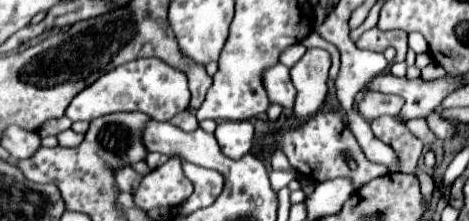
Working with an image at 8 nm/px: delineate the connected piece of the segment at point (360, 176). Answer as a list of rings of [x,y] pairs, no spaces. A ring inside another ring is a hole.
[[[318,112],[312,120],[308,120],[308,124],[282,130],[280,136],[266,136],[258,144],[260,144],[260,148],[270,148],[272,144],[280,146],[282,152],[288,156],[290,166],[294,166],[302,176],[308,176],[308,178],[314,178],[314,180],[332,180],[332,178],[338,178],[338,176],[350,176],[354,180],[356,188],[360,188],[362,184],[370,182],[372,178],[382,176],[382,166],[374,164],[370,168],[370,162],[364,158],[362,148],[358,146],[354,136],[348,134],[350,130],[344,122],[346,120],[340,112],[330,112],[330,114],[320,114]],[[348,158],[356,160],[356,164],[358,164],[356,170],[348,168]]]

